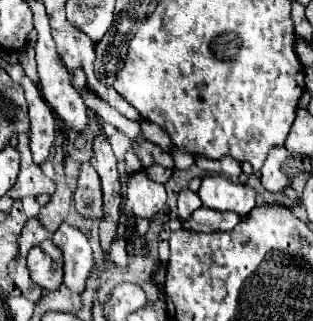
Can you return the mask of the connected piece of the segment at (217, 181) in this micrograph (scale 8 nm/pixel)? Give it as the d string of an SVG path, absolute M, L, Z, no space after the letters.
M206 176L202 178L202 186L198 190L202 206L218 210L218 212L236 212L246 216L254 206L254 190L244 184L234 184L222 176Z

